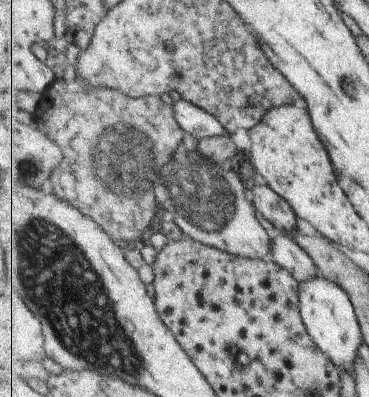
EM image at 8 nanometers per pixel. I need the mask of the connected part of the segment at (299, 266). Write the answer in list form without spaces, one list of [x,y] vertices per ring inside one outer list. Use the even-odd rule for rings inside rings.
[[[285,234],[272,235],[270,258],[286,268],[300,283],[315,278],[320,272],[309,252]]]

